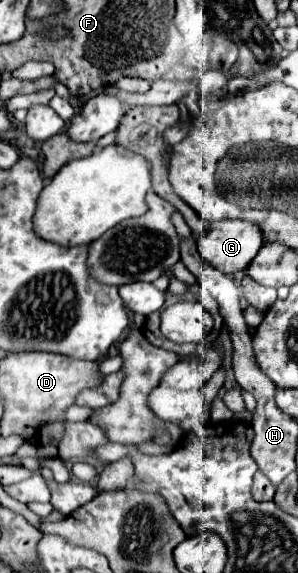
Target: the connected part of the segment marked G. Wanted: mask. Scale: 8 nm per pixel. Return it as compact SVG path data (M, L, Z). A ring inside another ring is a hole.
M214 221L210 223L208 233L204 233L198 239L198 251L202 259L226 275L246 271L248 265L252 263L252 257L256 257L262 245L264 245L262 227L250 221Z

